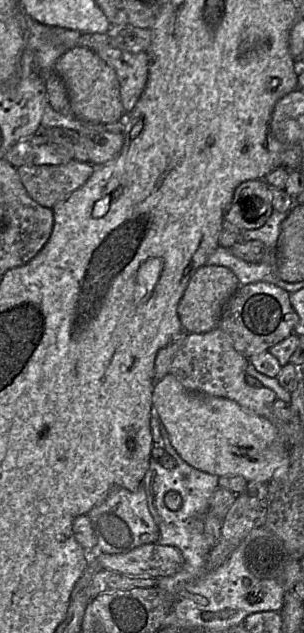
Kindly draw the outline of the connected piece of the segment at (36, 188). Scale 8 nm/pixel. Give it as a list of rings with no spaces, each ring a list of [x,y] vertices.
[[[70,160],[60,165],[24,165],[17,167],[21,182],[29,196],[41,206],[52,208],[80,188],[93,174],[95,166],[89,162]]]

